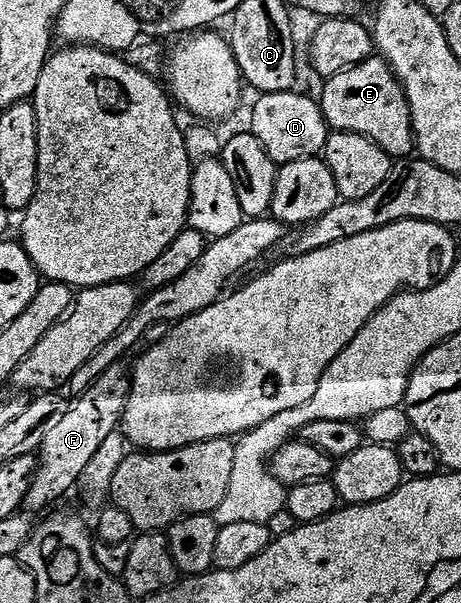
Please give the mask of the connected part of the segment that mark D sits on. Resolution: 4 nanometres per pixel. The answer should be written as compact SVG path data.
M300 90L258 94L257 104L253 107L253 127L251 134L267 149L273 162L280 165L311 159L320 156L325 149L325 143L331 134L331 128L325 114L321 112L321 104L309 95L300 95Z

